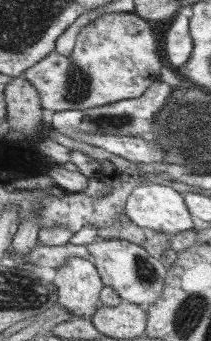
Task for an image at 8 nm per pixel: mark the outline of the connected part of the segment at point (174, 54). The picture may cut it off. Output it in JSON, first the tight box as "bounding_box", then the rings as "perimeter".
{"bounding_box":[164,16,192,68],"perimeter":[[[174,16],[166,34],[164,34],[164,54],[166,62],[174,68],[180,68],[188,62],[192,54],[192,38],[188,34],[188,18],[184,16]]]}

